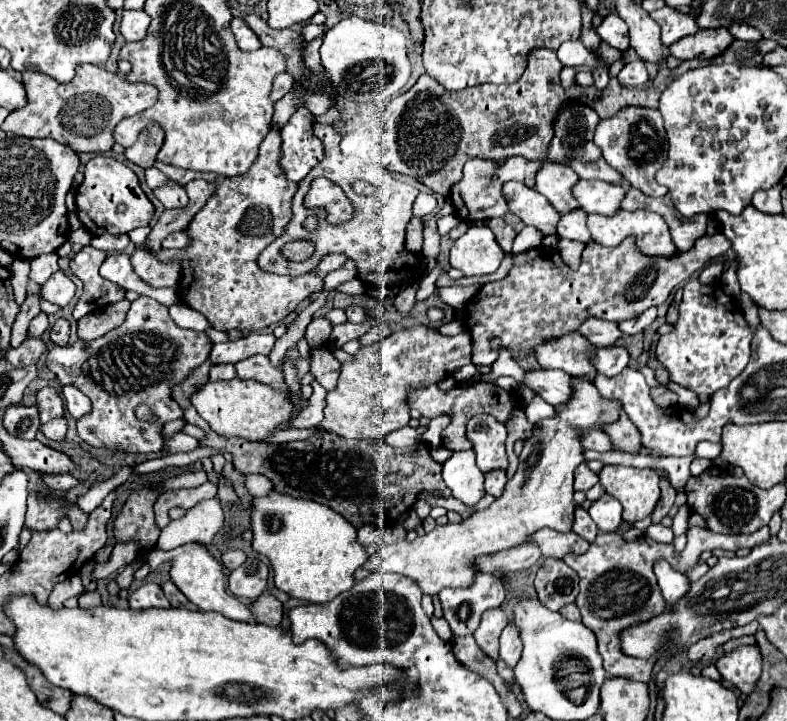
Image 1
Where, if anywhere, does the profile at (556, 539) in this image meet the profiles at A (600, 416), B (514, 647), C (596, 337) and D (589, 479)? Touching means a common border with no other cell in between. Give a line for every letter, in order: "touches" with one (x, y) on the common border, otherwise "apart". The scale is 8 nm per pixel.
A: touches (549, 528)
B: apart
C: apart
D: apart

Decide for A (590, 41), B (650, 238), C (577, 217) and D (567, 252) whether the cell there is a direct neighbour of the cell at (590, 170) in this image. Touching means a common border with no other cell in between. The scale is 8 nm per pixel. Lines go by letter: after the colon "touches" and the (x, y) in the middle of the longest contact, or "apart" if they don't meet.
A: apart
B: apart
C: apart
D: apart

